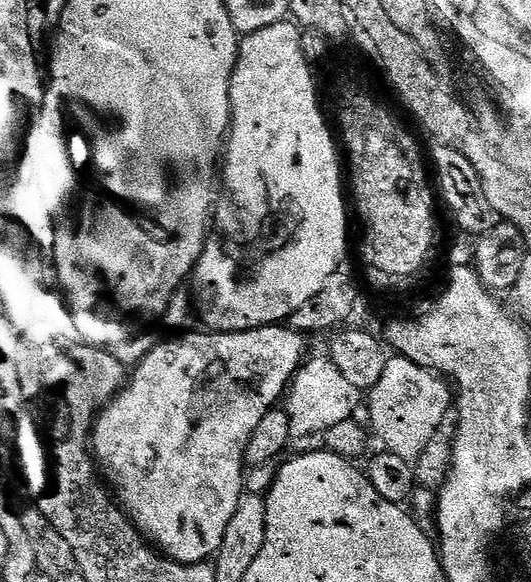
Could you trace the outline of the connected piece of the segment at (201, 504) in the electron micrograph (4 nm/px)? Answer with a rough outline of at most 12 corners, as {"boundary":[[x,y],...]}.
{"boundary":[[306,337],[157,347],[96,417],[96,463],[170,560],[220,552],[245,451]]}

